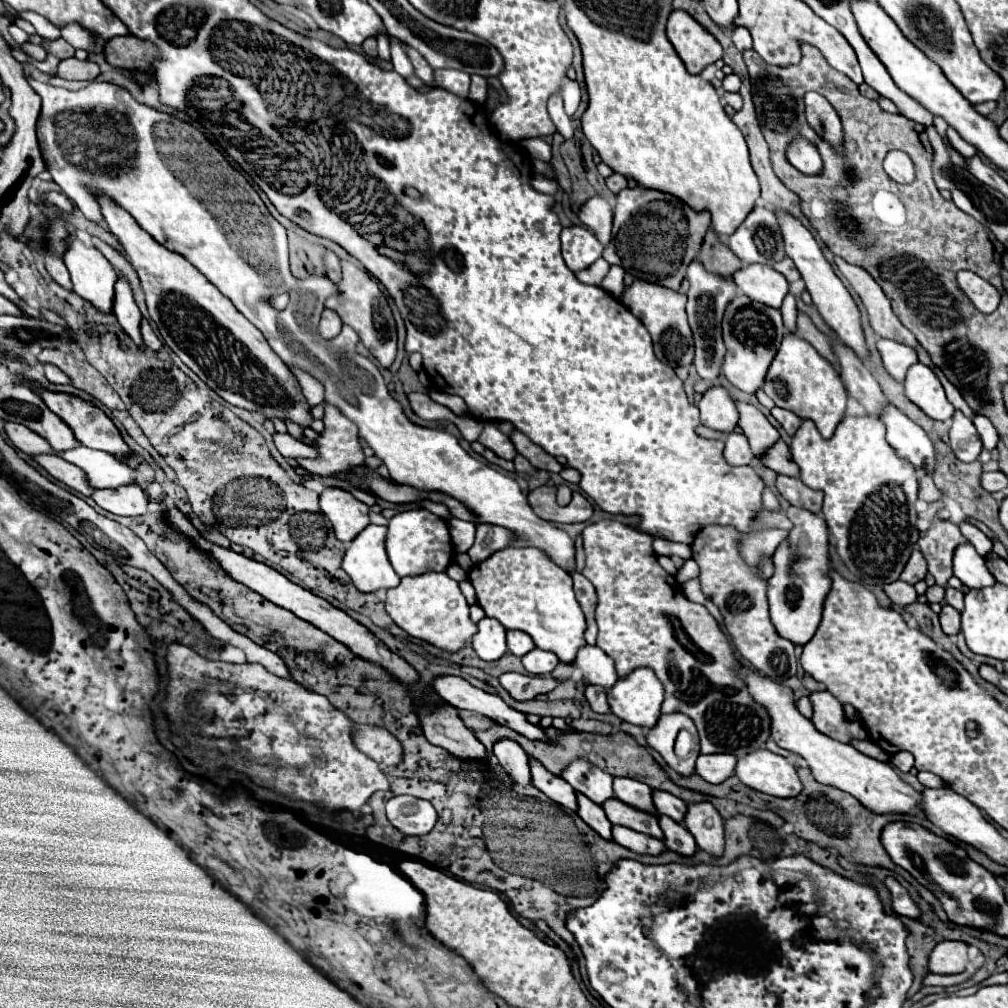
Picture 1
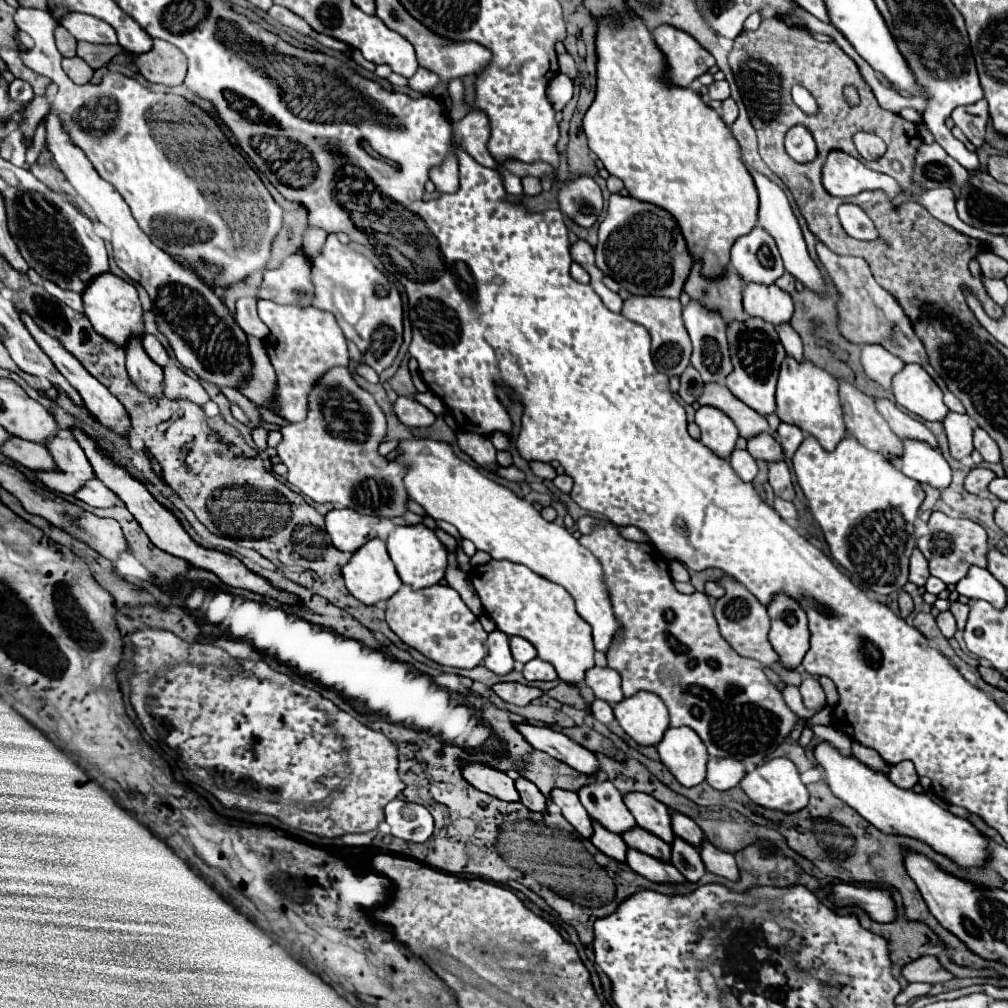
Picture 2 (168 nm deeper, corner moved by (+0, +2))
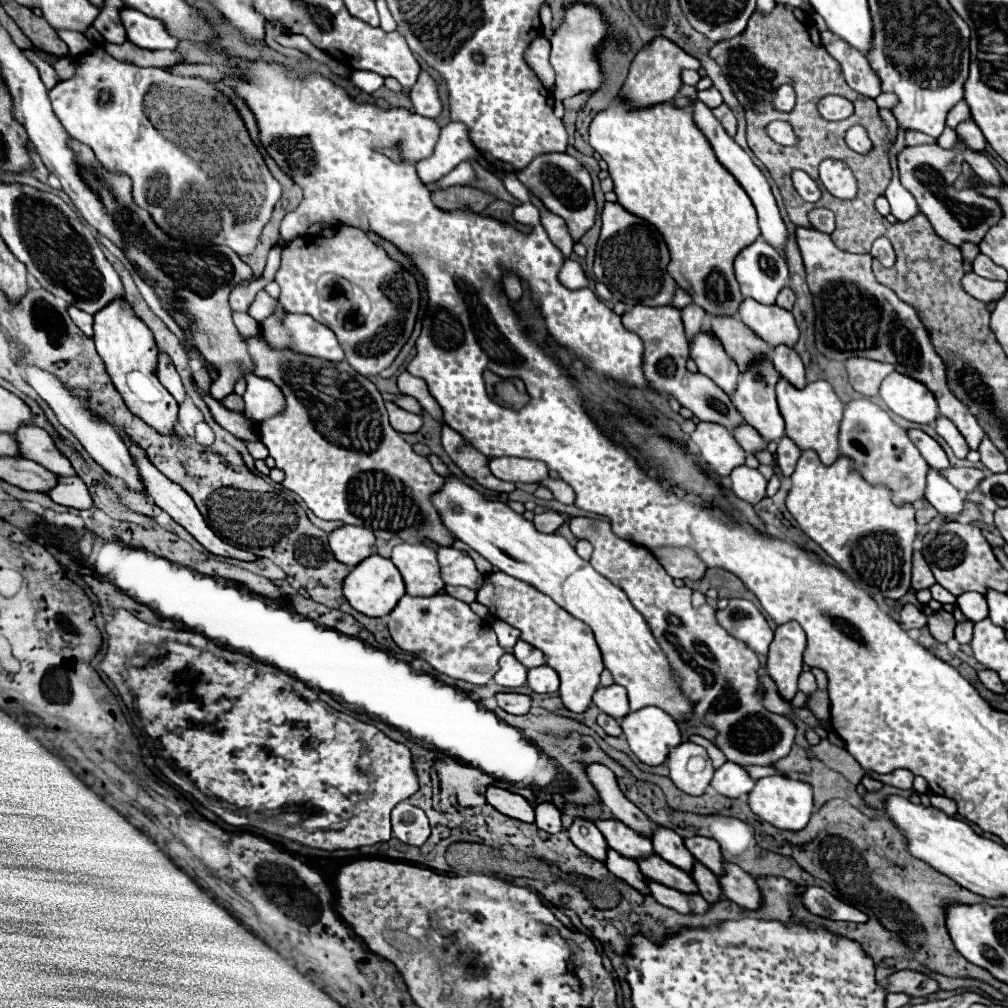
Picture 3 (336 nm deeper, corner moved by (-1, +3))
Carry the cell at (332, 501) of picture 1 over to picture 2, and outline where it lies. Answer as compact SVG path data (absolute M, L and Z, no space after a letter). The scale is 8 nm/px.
M332 509L326 513L326 531L332 545L344 553L354 553L366 539L372 539L376 525L376 515L362 515L356 509Z

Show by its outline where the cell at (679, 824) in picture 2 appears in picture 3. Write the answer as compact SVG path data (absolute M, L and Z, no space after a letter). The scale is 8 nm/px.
M689 838L689 840L685 840L685 846L695 856L695 860L701 862L705 868L709 868L715 876L723 876L725 874L725 866L723 866L725 860L719 854L719 844L715 840Z

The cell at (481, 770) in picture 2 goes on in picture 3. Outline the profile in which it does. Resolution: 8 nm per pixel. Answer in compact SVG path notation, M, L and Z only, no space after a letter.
M489 786L487 790L487 802L499 810L501 814L521 820L521 822L535 822L535 808L519 794L511 794L509 790L501 790L495 786Z

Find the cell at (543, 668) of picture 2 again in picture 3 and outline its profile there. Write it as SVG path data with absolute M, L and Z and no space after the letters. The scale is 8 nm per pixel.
M547 664L531 668L527 672L527 684L537 694L555 694L559 690L557 672L553 672L553 668L549 668Z

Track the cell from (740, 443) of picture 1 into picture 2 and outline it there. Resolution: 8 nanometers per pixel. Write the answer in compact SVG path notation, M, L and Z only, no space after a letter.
M734 449L730 453L730 465L736 471L736 475L740 475L740 479L744 481L752 481L756 477L756 461L746 449Z

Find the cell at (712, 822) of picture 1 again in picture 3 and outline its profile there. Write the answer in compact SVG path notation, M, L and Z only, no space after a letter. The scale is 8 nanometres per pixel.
M725 862L725 870L727 870L727 874L719 878L723 894L745 910L761 908L763 894L761 894L761 888L757 886L757 882L753 880L753 876L749 876L747 872L741 872L741 868L737 868L735 864L729 864L729 862Z

